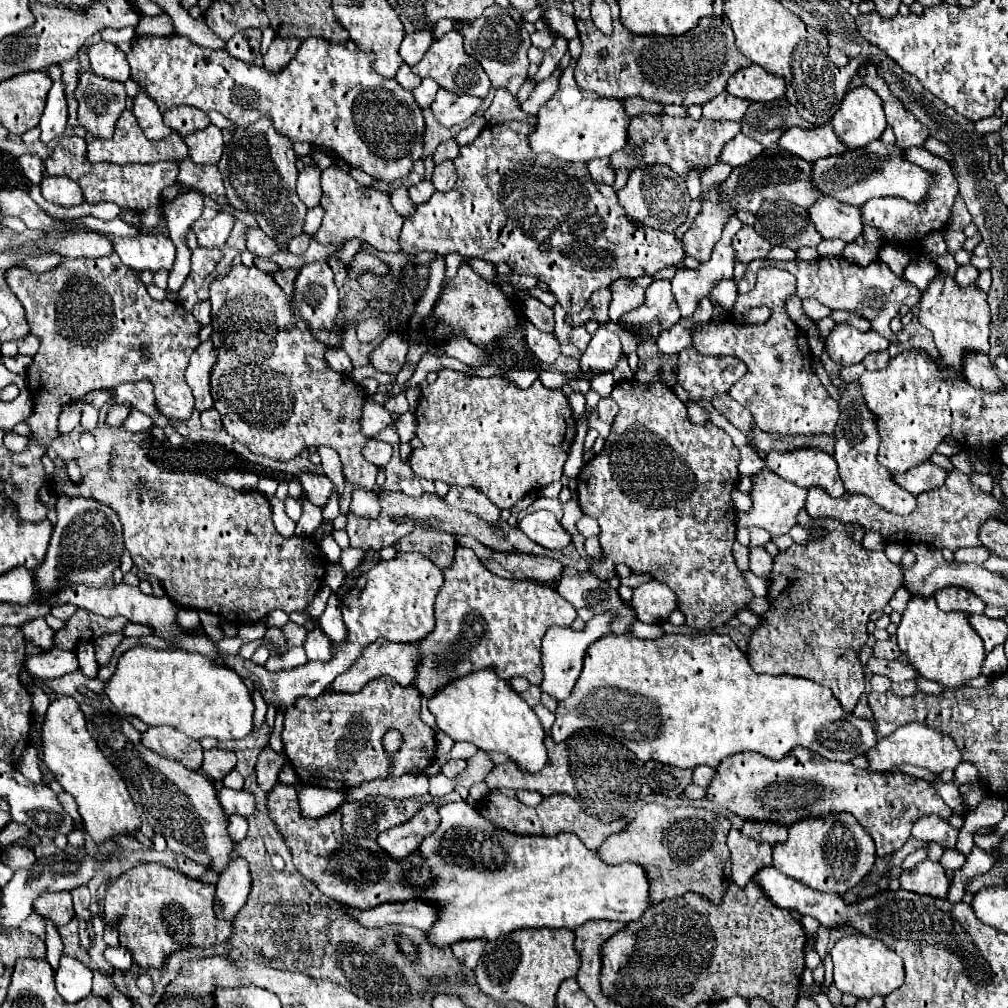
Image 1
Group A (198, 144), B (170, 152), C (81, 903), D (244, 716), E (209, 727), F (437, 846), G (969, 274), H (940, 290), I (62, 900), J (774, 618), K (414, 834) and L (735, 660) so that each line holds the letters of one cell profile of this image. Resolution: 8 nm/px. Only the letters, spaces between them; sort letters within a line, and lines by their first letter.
A
B
C
D E
F
G
H
I
J
K
L

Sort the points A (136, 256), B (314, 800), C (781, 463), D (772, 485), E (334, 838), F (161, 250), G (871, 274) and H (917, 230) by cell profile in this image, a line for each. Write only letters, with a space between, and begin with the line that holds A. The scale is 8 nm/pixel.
A F
B
C
D
E
G
H

